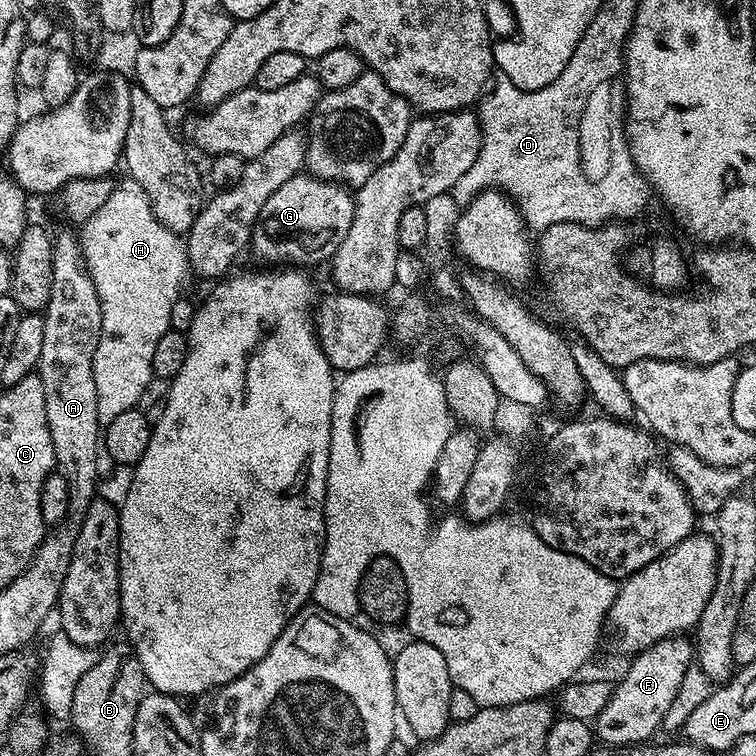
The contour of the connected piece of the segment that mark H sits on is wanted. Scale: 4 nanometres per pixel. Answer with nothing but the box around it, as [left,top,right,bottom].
[78,178,190,426]

